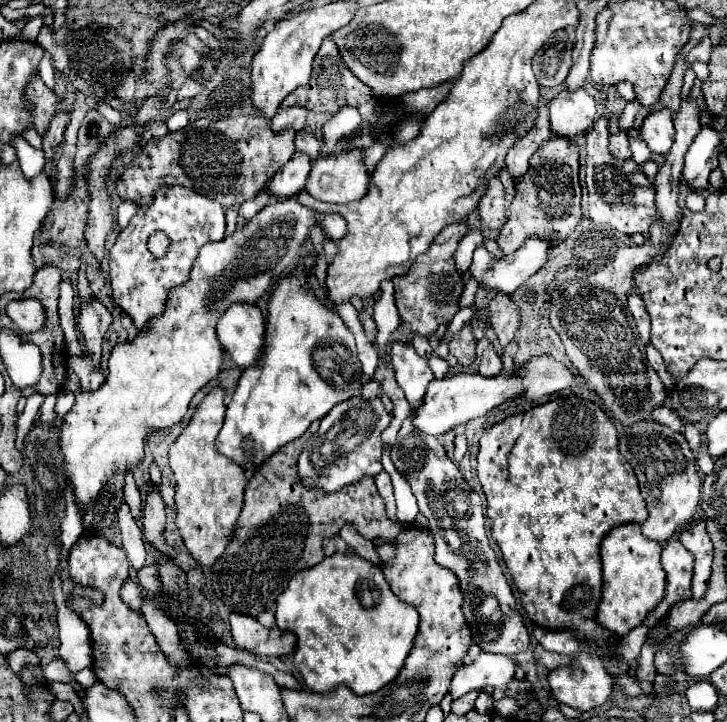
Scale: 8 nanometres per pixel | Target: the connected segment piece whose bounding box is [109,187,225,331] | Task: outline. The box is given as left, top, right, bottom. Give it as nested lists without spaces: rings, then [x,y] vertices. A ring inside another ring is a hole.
[[[161,187],[155,193],[153,205],[139,207],[109,251],[109,283],[117,307],[131,317],[139,331],[147,329],[147,323],[165,311],[169,291],[189,279],[201,245],[221,241],[223,237],[225,209],[217,201],[197,195],[189,187]],[[153,231],[163,231],[171,239],[169,253],[161,259],[153,257],[147,249],[147,239]]]

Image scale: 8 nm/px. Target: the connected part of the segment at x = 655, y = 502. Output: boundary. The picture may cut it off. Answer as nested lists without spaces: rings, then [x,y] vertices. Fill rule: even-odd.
[[[641,421],[623,431],[619,449],[623,457],[633,465],[639,479],[641,495],[647,503],[649,517],[641,525],[645,537],[665,543],[667,539],[689,527],[701,501],[701,475],[683,433],[671,431],[657,421]]]

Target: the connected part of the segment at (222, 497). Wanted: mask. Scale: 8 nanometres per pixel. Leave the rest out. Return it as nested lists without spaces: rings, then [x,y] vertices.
[[[215,389],[201,401],[197,413],[191,417],[189,425],[169,449],[169,463],[177,481],[175,523],[187,551],[203,567],[211,567],[229,545],[231,537],[227,533],[233,533],[235,529],[243,505],[243,491],[247,485],[243,469],[231,459],[219,455],[215,449],[215,437],[221,431],[223,417],[225,393],[221,389]]]

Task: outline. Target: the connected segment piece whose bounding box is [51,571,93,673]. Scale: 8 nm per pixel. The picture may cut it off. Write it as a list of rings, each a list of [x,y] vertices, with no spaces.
[[[55,571],[51,575],[51,593],[57,607],[57,627],[59,627],[59,657],[67,663],[71,673],[77,673],[85,667],[91,667],[91,631],[85,621],[69,611],[63,601],[61,575]]]

